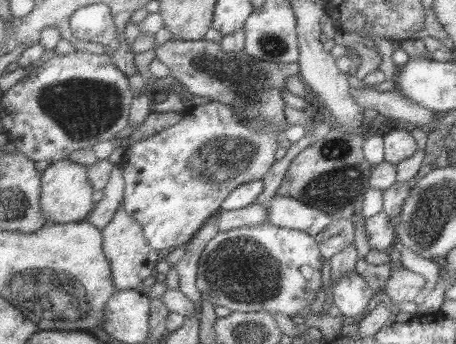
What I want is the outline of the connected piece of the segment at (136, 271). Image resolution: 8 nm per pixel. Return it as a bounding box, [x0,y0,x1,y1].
[103,201,159,289]

